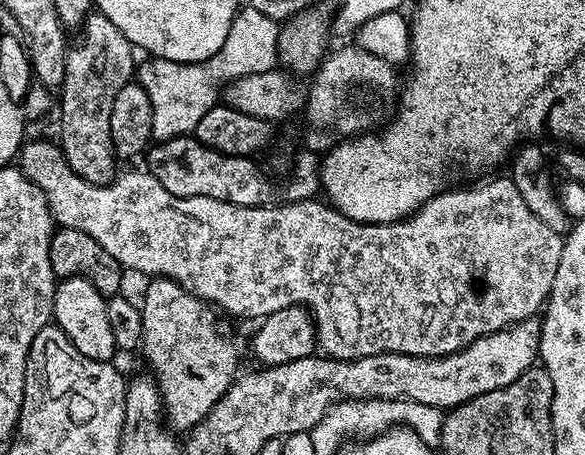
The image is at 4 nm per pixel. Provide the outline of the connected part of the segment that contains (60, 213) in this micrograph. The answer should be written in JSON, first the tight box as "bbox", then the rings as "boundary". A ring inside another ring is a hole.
{"bbox":[17,140,565,362],"boundary":[[[47,140],[26,141],[17,157],[19,168],[37,187],[47,196],[49,210],[53,214],[54,221],[60,226],[76,228],[91,236],[111,256],[115,257],[117,263],[126,271],[133,270],[145,274],[147,278],[163,277],[169,278],[191,295],[220,308],[226,315],[234,314],[235,317],[257,318],[263,320],[268,314],[279,312],[288,306],[306,307],[317,328],[317,345],[322,355],[337,359],[338,362],[352,362],[355,358],[363,356],[375,356],[376,354],[410,354],[420,358],[442,358],[448,354],[459,352],[467,344],[471,344],[476,338],[487,336],[496,330],[504,330],[506,326],[513,326],[534,317],[548,303],[549,293],[555,284],[555,272],[559,272],[559,260],[563,256],[565,239],[556,234],[531,208],[523,196],[519,196],[519,188],[515,188],[512,177],[493,178],[474,190],[452,190],[436,194],[431,201],[425,203],[420,210],[402,218],[400,222],[388,222],[387,224],[369,225],[367,222],[356,222],[321,200],[310,200],[302,202],[286,201],[285,206],[268,204],[264,206],[243,207],[233,203],[207,196],[179,197],[175,196],[160,184],[159,180],[148,170],[122,171],[114,179],[103,185],[83,180],[67,164],[66,156],[58,143]]]}

